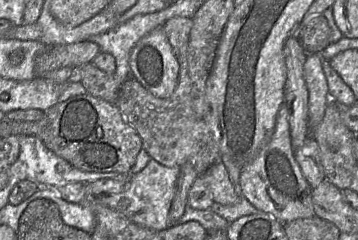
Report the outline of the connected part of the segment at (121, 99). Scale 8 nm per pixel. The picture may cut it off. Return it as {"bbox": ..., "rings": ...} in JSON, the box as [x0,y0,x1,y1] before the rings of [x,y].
{"bbox":[116,17,220,175],"rings":[[[173,17],[161,27],[179,63],[178,83],[172,95],[168,98],[156,97],[137,80],[129,77],[120,87],[116,104],[125,120],[141,137],[142,148],[153,160],[166,167],[181,167],[190,162],[197,173],[203,175],[219,161],[220,152],[206,122],[195,114],[192,104],[187,62],[191,27],[192,18],[189,17]]]}

